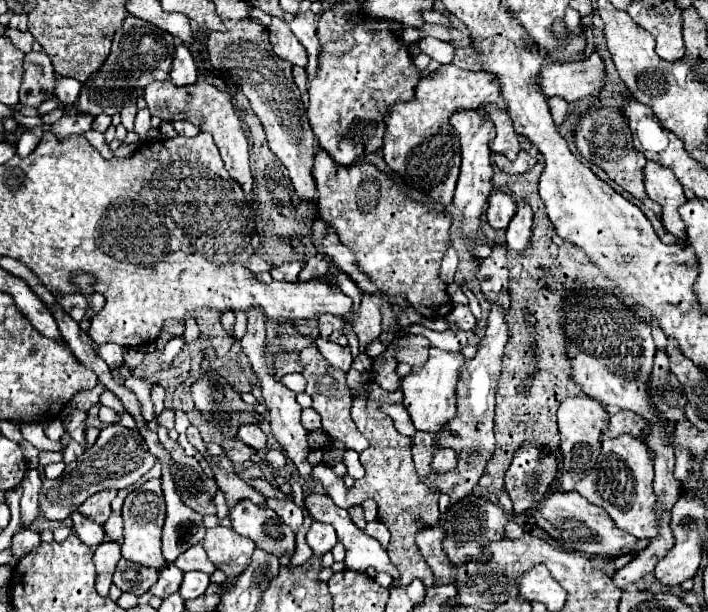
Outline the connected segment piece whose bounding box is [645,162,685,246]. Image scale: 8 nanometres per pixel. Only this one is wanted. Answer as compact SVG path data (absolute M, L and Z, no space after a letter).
M647 162L645 166L645 188L647 196L661 204L661 222L663 228L675 236L677 244L685 244L685 224L677 212L681 204L685 204L685 194L681 182L677 182L675 174L657 162Z

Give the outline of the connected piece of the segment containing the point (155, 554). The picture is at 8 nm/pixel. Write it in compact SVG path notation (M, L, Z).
M147 480L141 488L129 492L123 502L121 514L123 514L123 524L125 524L123 544L121 544L123 558L137 562L145 568L163 570L167 562L161 554L161 530L163 530L163 520L165 520L165 500L163 500L163 490L161 490L161 480Z

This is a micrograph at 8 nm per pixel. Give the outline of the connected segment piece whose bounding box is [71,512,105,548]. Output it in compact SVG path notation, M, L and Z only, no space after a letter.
M73 512L71 516L73 520L73 528L77 532L77 536L91 548L97 548L97 544L105 542L105 532L103 532L103 526L95 524L93 520L89 520L87 516L83 516L81 512Z

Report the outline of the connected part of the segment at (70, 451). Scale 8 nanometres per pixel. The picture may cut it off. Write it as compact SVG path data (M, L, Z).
M71 440L71 442L63 448L63 462L65 462L65 464L73 462L77 456L81 456L81 452L83 452L83 448L81 448L75 440Z

